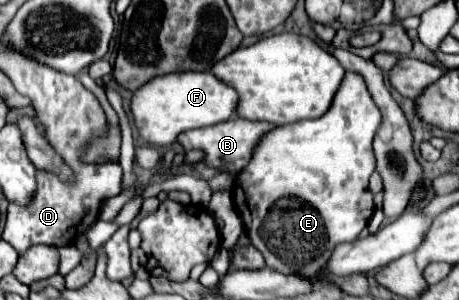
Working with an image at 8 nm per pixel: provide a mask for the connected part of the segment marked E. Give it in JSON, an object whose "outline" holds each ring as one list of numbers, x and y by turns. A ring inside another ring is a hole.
{"outline":[[346,72,326,114,314,120,276,126,262,136,258,148,252,152,250,164,236,176,232,198,246,234,252,246,262,252,266,266,286,274,298,272,302,276,316,276,328,262,336,244,356,240,366,228,374,214,368,180,376,166,376,158,370,152,378,126,380,110,374,104,364,78,356,72]]}

